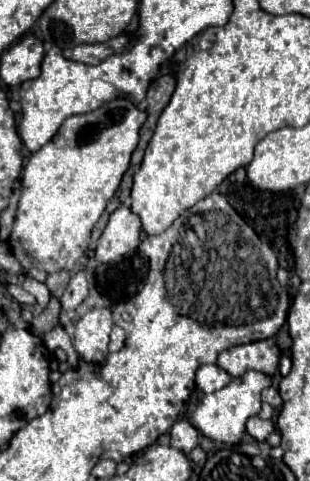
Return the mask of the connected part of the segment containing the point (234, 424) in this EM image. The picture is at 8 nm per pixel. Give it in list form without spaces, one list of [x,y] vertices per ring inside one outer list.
[[[247,371],[241,377],[231,379],[223,389],[215,393],[203,394],[189,423],[207,439],[217,445],[231,446],[241,442],[245,434],[245,421],[261,413],[261,389],[269,385],[269,379],[257,371]]]

